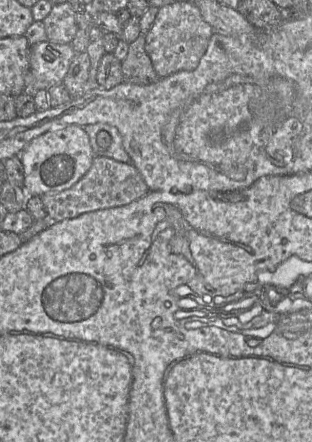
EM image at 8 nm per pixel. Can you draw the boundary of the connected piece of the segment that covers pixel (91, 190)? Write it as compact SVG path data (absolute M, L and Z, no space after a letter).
M95 156L90 169L70 188L58 193L41 195L49 219L52 222L78 217L100 209L127 205L149 192L140 172L131 164L105 156Z

